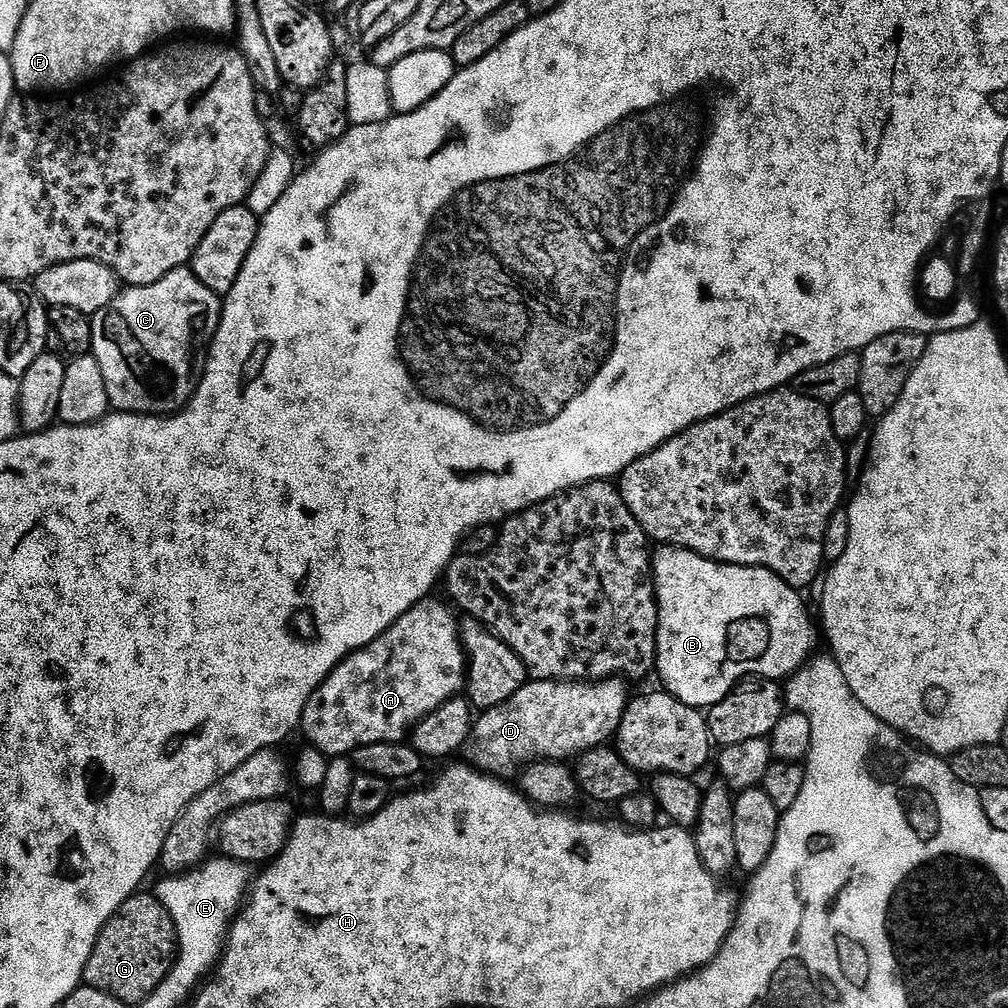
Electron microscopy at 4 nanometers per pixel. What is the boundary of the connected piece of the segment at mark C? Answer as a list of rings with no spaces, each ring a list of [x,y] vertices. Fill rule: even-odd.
[[[185,266],[166,274],[153,284],[142,284],[121,291],[114,303],[91,317],[91,356],[102,366],[109,405],[117,412],[133,412],[139,416],[171,416],[184,411],[204,376],[208,349],[220,325],[221,297],[208,289]]]

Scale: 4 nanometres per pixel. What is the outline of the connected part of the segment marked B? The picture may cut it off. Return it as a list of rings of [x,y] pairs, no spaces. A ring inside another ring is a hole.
[[[660,546],[651,557],[650,576],[656,589],[658,610],[654,672],[664,683],[661,684],[663,691],[677,696],[686,706],[701,710],[712,708],[734,691],[743,676],[783,681],[813,655],[816,636],[818,640],[813,613],[812,616],[808,613],[800,597],[803,595],[770,570],[720,564],[685,548]]]

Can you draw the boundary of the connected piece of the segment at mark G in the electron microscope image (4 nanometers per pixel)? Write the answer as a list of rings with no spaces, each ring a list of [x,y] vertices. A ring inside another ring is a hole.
[[[144,895],[130,897],[106,921],[84,967],[83,983],[87,987],[102,990],[126,1006],[138,1006],[164,981],[178,951],[176,927],[170,914],[155,895]]]

